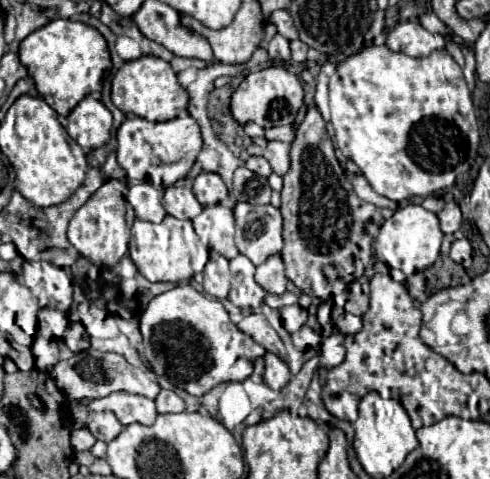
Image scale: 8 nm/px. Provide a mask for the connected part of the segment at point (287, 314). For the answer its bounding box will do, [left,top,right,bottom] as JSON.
[281,304,307,332]

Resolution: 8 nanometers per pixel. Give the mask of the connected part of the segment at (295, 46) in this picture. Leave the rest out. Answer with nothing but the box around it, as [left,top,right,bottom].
[291,40,307,62]

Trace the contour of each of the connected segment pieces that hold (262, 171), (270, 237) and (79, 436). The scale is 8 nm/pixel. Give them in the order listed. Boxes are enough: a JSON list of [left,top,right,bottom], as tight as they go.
[[245,156,273,176],[233,202,283,266],[71,430,95,452]]

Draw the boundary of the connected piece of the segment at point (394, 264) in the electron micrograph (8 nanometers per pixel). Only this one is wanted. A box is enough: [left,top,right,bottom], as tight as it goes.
[375,204,443,276]

